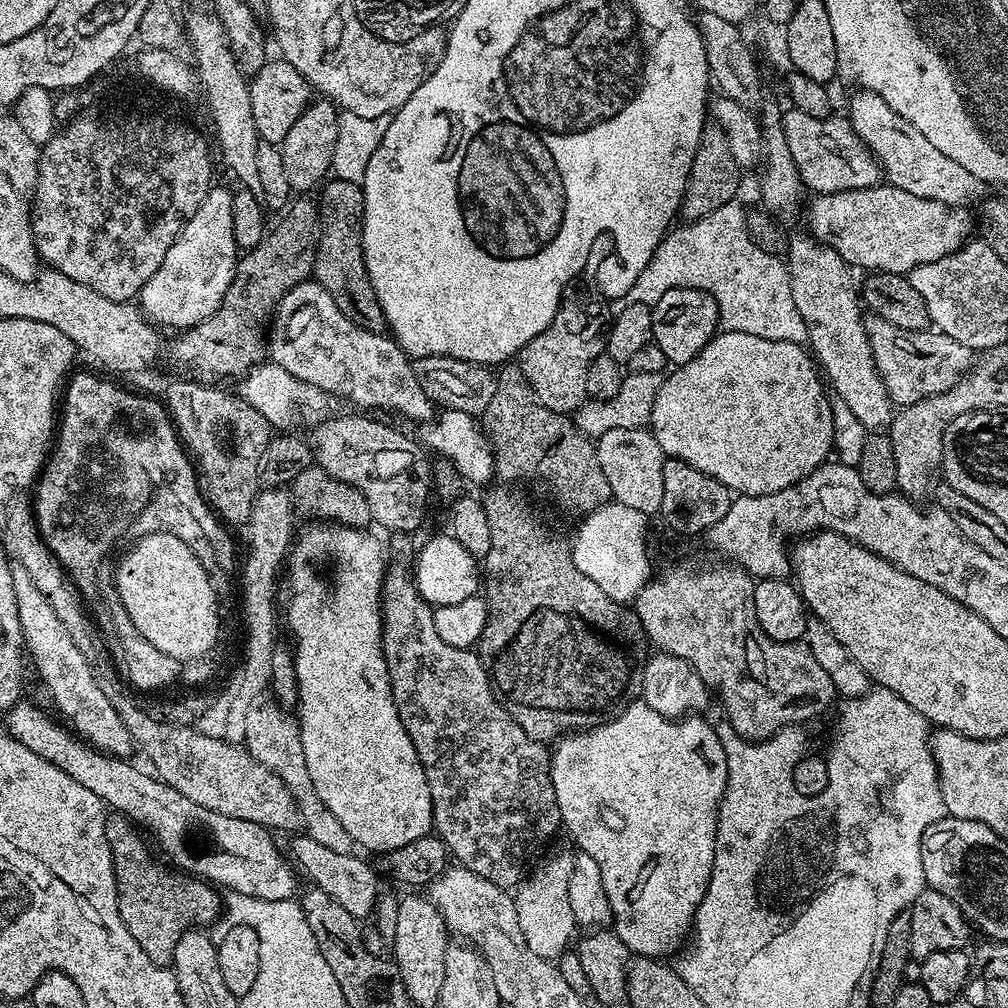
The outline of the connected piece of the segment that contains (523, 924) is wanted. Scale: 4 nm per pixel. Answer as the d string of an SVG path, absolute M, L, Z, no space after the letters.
M550 856L527 873L515 889L513 900L518 913L519 926L527 946L544 959L557 959L567 949L570 936L576 931L576 919L570 907L569 878L572 859L566 856Z

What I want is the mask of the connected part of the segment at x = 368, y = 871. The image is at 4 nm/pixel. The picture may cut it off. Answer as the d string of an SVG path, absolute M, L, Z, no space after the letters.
M307 834L293 835L291 840L290 856L295 867L303 875L305 872L312 879L309 881L315 887L326 890L326 894L330 894L330 898L334 898L334 902L338 902L338 906L350 910L350 914L354 917L363 918L363 916L371 917L373 915L376 898L382 892L382 888L376 885L378 872L373 865L372 869L362 857L356 856L357 854L352 852L337 854L335 850L322 846L322 842L314 842L314 838L310 838Z

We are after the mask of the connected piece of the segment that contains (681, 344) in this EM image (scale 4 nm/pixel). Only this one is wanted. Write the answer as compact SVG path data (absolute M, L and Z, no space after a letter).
M671 288L655 297L652 310L651 343L665 354L667 363L679 366L690 362L704 349L720 328L718 306L710 294L697 288Z

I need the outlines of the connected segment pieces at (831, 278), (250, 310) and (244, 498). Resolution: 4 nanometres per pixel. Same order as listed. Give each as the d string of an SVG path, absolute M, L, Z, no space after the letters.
M808 234L789 243L786 263L794 306L798 306L798 314L802 314L804 325L808 327L807 347L834 396L836 391L835 399L848 407L864 429L887 429L892 423L894 405L874 366L864 330L862 304L857 293L852 293L853 269L834 249L815 242Z
M296 198L289 203L286 211L279 217L276 229L269 231L264 241L257 248L249 248L236 261L236 273L230 282L230 290L222 298L218 310L210 318L193 328L181 331L180 336L172 344L168 356L176 368L189 368L192 372L208 376L236 376L243 377L252 371L257 364L266 360L266 332L264 336L264 323L268 315L279 305L280 300L294 286L303 280L309 279L314 273L316 251L320 241L320 210L315 199Z
M176 380L169 386L166 407L168 409L168 415L172 417L172 424L176 428L176 434L180 437L180 443L184 445L189 457L194 461L194 467L198 473L198 480L202 485L204 499L212 505L213 512L220 517L225 525L234 526L237 520L243 520L244 517L248 516L250 507L253 507L256 501L258 489L262 484L260 469L264 459L264 451L266 450L269 440L271 440L274 435L272 425L266 422L266 418L262 418L262 414L258 414L258 410L254 410L254 406L250 406L247 402L240 399L239 395L232 393L231 396L228 392L222 392L216 388L206 388L200 384L190 384L184 380Z

